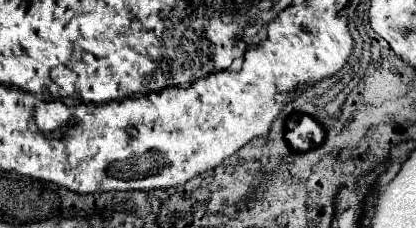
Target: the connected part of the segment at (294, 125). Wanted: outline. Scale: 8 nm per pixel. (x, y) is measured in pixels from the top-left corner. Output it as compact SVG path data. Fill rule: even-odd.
M289 115L285 123L285 139L295 151L311 151L325 141L325 129L309 115Z

